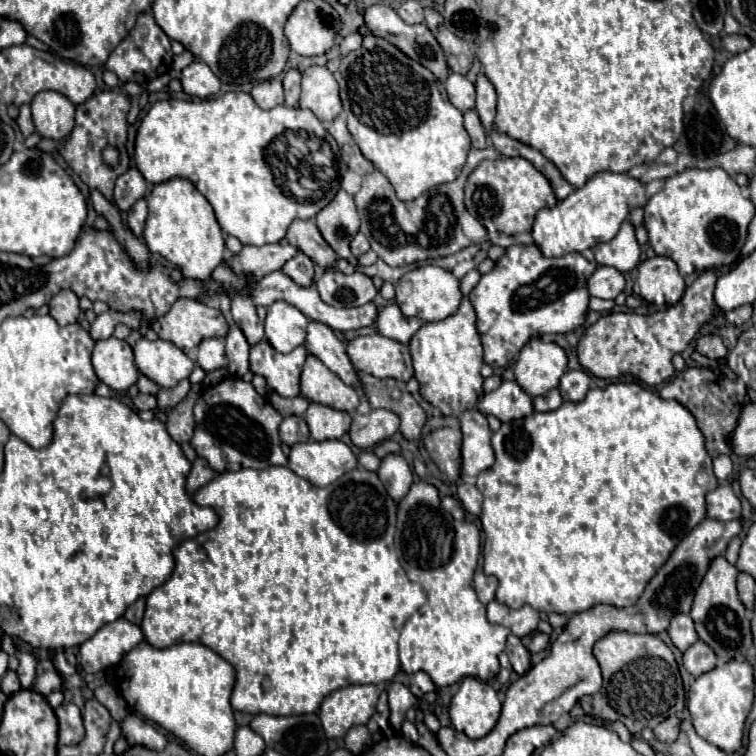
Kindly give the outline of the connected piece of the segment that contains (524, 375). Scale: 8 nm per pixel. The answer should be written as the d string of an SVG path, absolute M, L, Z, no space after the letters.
M533 338L523 346L513 368L517 384L531 398L557 388L565 370L567 356L563 348L553 342L541 342L539 338Z

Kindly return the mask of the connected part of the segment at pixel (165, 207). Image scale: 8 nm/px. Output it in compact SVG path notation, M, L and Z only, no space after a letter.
M171 178L153 186L151 194L147 196L147 204L149 218L143 238L149 252L165 258L169 266L181 268L185 278L209 282L215 266L223 262L225 242L207 198L187 178Z

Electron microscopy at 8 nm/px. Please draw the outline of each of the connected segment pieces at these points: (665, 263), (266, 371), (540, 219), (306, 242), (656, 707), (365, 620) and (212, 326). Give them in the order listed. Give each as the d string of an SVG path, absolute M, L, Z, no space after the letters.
M655 256L637 268L641 296L655 306L677 304L685 292L685 280L671 258Z
M261 340L251 348L251 372L261 374L269 388L273 388L277 394L293 398L301 394L299 378L305 356L305 346L297 346L289 354L279 354L273 350L273 346L269 346L267 340Z
M597 172L583 188L577 188L555 208L545 208L537 214L533 224L533 238L541 252L549 258L569 252L583 252L599 242L611 240L617 234L621 222L629 218L631 210L635 206L643 208L645 204L647 194L641 180L631 178L627 172Z
M293 220L287 230L287 240L321 268L329 268L337 260L337 254L323 240L319 228L315 226L315 220Z
M611 630L595 642L593 656L601 666L603 686L597 694L579 700L587 714L609 722L619 720L633 734L639 734L643 728L655 728L671 714L685 708L685 690L675 656L659 636Z
M269 466L263 470L239 470L239 472L223 472L213 478L213 482L205 484L201 490L193 494L193 500L199 506L209 506L217 512L219 524L203 532L201 536L195 536L191 540L181 542L175 550L175 570L171 578L155 588L147 596L147 606L145 606L145 618L141 624L145 642L151 644L153 648L167 648L173 646L175 642L199 642L211 650L215 650L221 658L225 658L229 664L233 664L237 672L237 682L233 688L231 696L231 706L239 712L247 714L271 714L271 716L289 716L289 714L311 714L317 712L323 698L329 696L333 690L339 690L343 686L351 684L379 684L379 682L389 682L397 670L399 670L398 641L399 632L405 624L405 620L417 610L419 606L425 604L425 590L421 584L409 582L405 570L401 568L397 554L395 554L395 544L393 544L393 534L395 534L395 514L397 514L397 504L385 494L385 486L381 486L381 480L377 478L375 472L369 472L365 468L355 468L341 476L337 482L317 488L305 478L297 476L291 468L287 466Z
M179 298L165 316L151 324L151 328L161 340L175 342L175 346L181 346L185 352L205 338L225 338L229 330L219 308L193 298Z

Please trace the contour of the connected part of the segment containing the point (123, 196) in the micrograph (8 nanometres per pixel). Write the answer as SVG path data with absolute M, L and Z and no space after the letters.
M131 166L123 176L117 178L115 184L115 204L119 210L129 210L139 198L143 198L147 192L147 182L143 174Z

